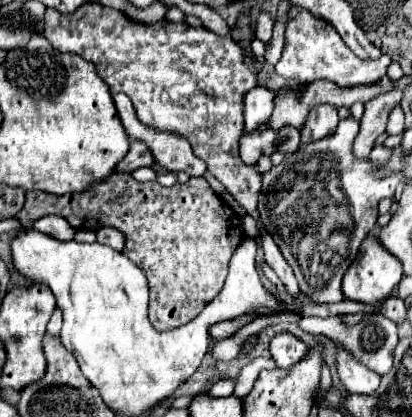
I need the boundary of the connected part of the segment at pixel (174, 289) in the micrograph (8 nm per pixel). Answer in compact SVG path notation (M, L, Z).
M111 174L105 182L97 182L97 186L81 194L55 196L31 190L17 218L23 228L31 228L35 220L49 214L63 216L75 228L81 228L81 218L93 218L117 228L125 236L123 254L133 264L142 262L141 269L151 290L148 317L159 331L187 324L221 292L233 250L245 236L235 210L213 192L205 178L189 178L185 184L177 182L165 188L157 182L135 182L131 174Z

